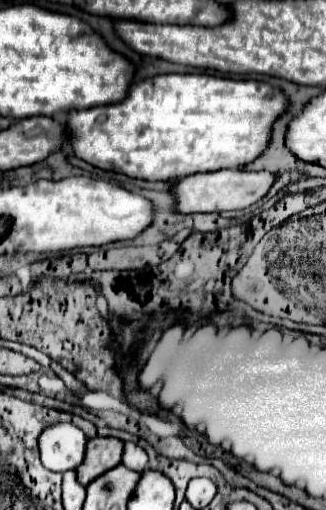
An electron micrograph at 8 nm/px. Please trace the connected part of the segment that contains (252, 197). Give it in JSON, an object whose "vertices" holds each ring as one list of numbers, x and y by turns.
{"vertices":[[215,170,205,174,189,174,175,178,169,194,173,202,169,210,173,214,193,214,193,212,223,212,223,210,241,210,249,208,261,200,273,184,273,174,269,172,245,172,245,170]]}

